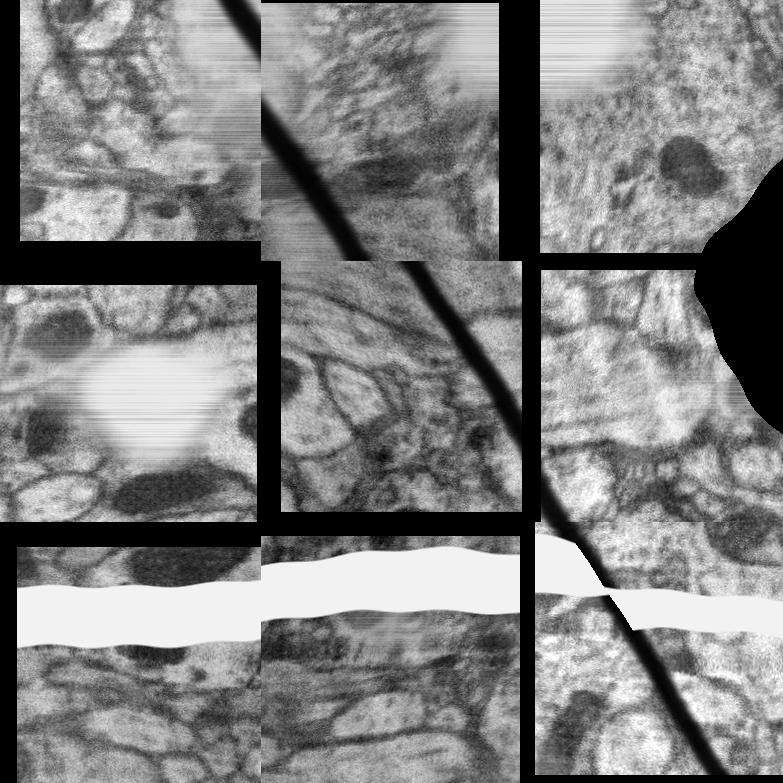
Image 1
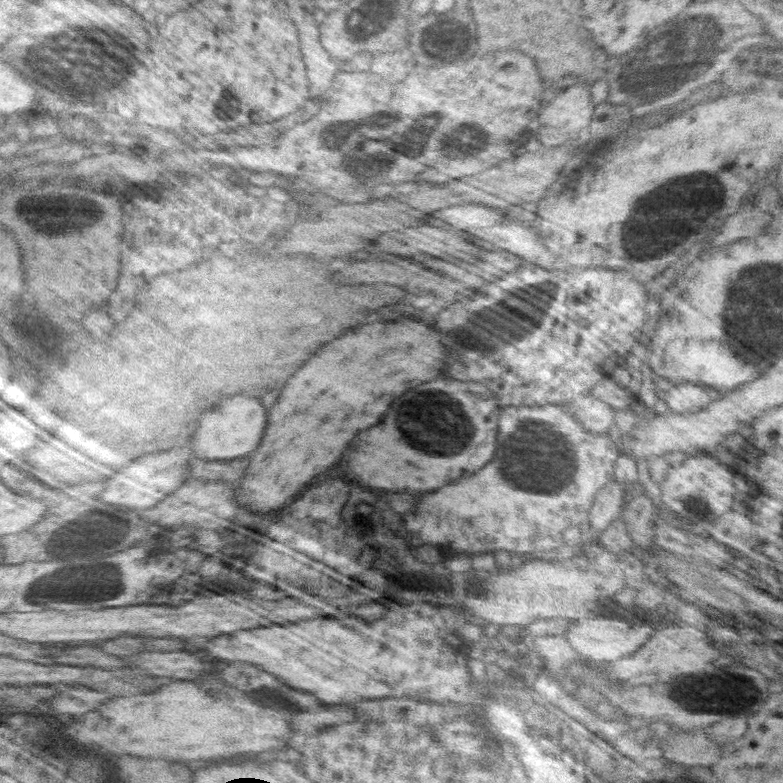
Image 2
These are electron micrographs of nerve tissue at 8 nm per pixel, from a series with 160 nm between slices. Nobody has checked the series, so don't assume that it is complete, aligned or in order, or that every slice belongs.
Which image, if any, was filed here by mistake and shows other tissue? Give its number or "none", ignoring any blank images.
none

